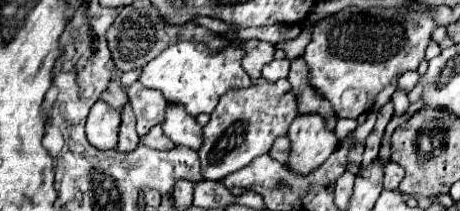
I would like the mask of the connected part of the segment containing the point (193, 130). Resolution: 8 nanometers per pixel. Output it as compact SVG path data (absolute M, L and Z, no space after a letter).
M167 106L167 114L161 126L163 130L167 130L167 136L175 144L181 144L193 150L199 150L203 144L203 128L197 124L195 118L191 118L183 110L183 106Z

